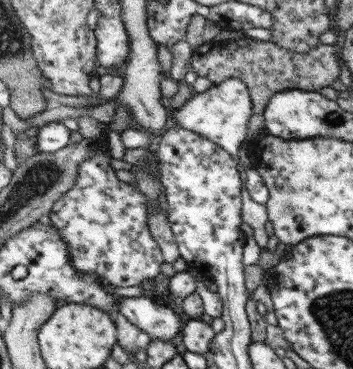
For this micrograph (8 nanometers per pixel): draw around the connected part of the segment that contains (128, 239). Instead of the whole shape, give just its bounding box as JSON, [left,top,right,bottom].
[49,134,165,286]

